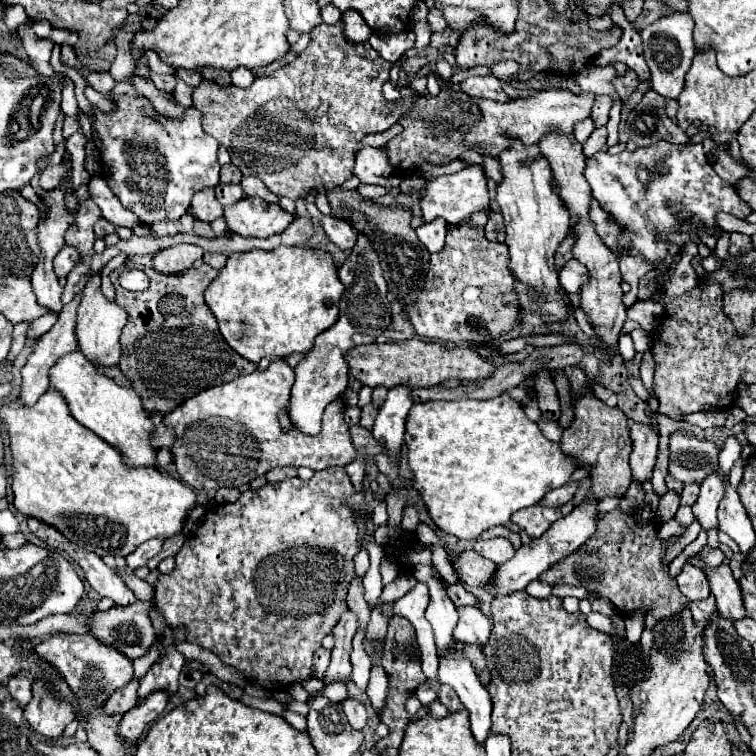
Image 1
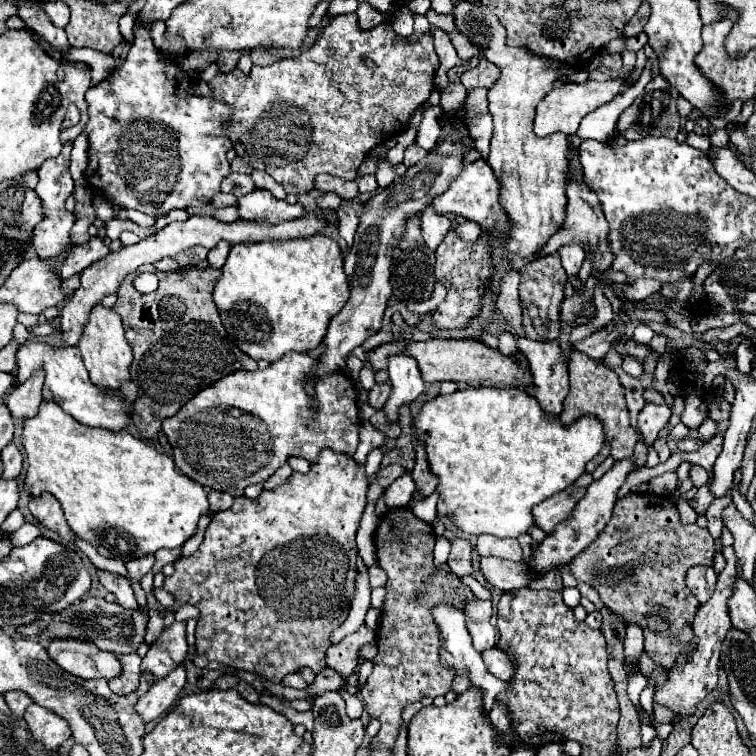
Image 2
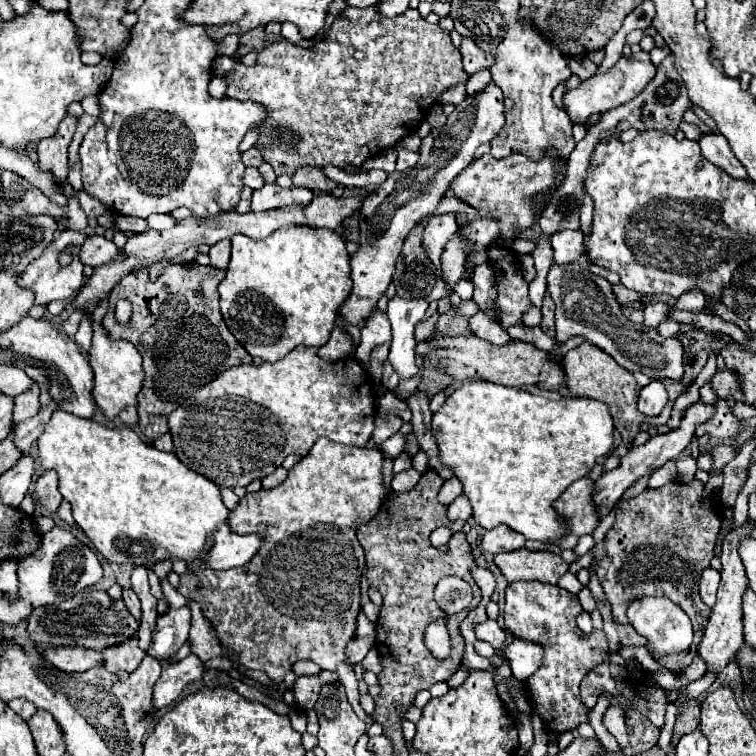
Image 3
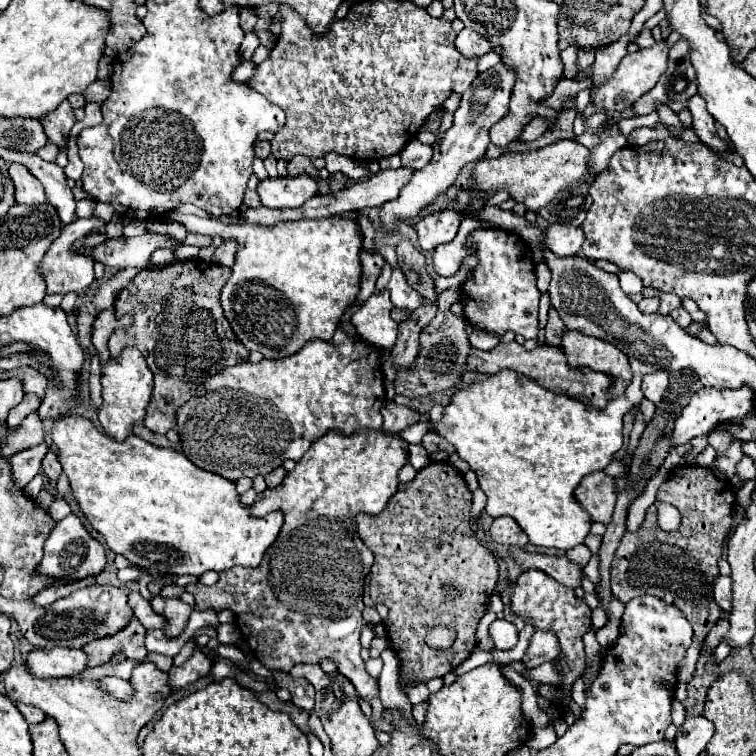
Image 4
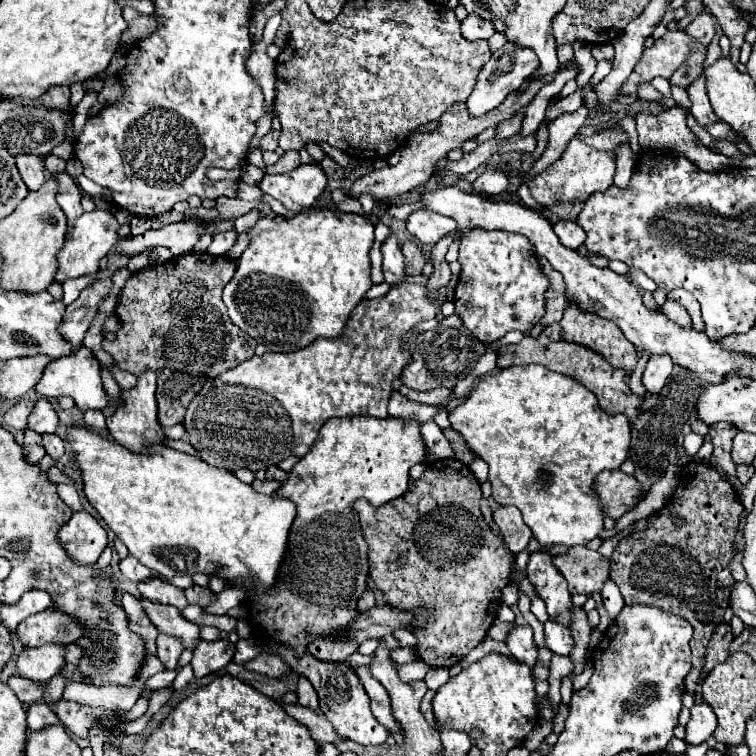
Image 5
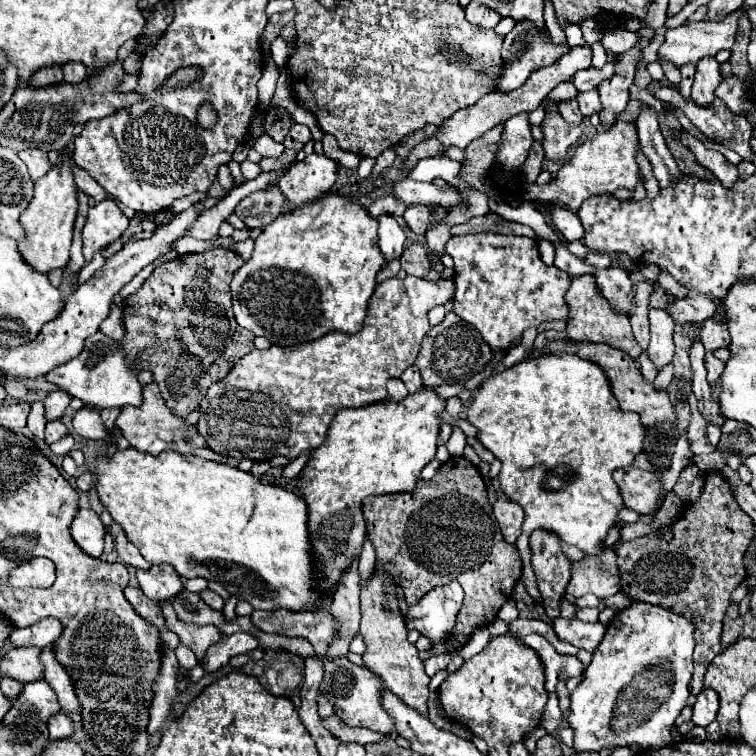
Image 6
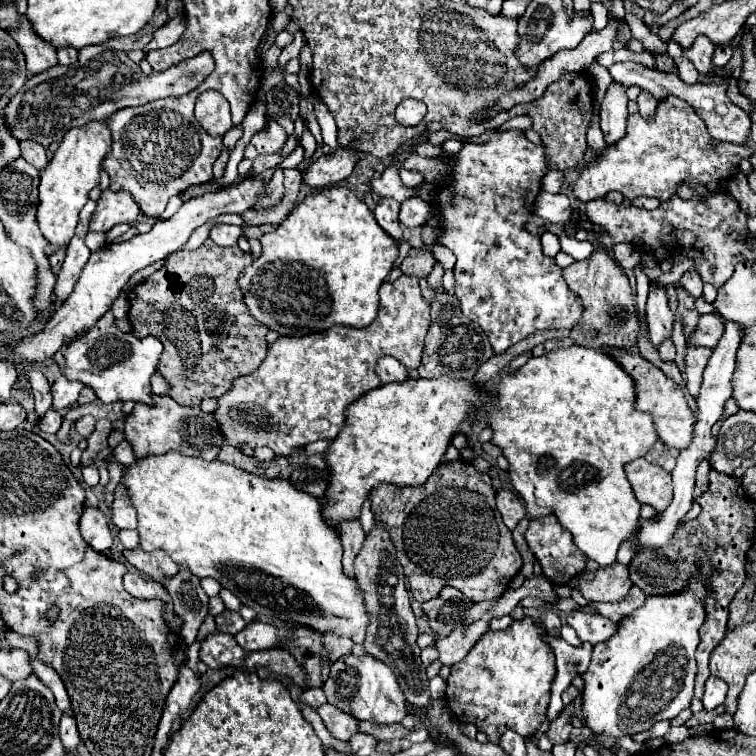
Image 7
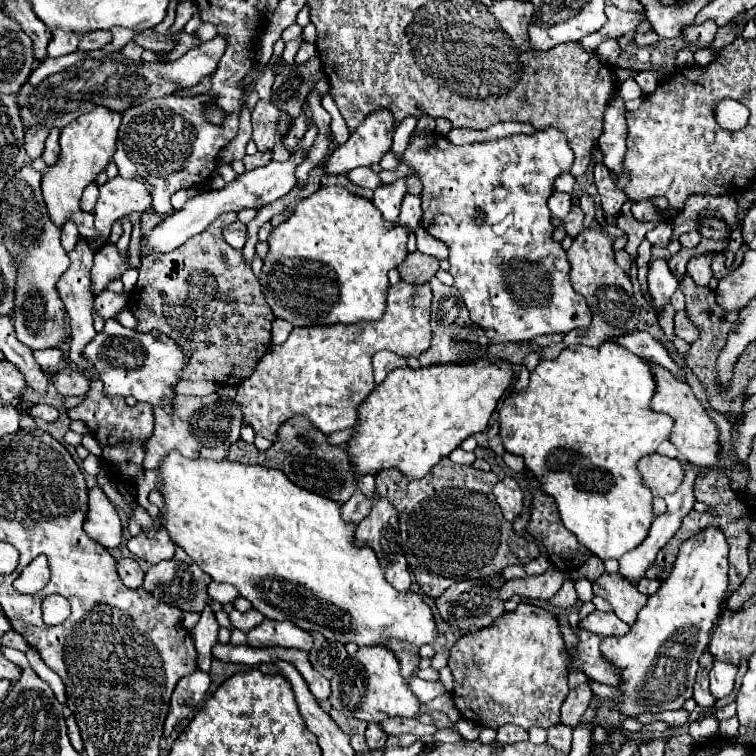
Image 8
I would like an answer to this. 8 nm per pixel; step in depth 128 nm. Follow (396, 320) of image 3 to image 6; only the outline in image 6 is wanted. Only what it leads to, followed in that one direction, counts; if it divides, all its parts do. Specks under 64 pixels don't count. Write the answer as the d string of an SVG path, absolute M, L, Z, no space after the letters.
M388 214L380 216L378 224L380 224L380 228L378 228L378 236L380 236L378 246L380 246L380 252L386 258L386 264L388 264L388 262L398 260L402 256L406 234L404 234L402 226Z

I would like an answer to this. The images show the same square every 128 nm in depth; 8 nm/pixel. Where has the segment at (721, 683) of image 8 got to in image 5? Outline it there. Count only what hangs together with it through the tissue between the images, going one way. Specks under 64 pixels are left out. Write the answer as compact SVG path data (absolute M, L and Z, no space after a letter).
M706 702L696 704L696 706L692 706L692 718L686 724L684 742L692 744L692 746L698 746L712 736L716 726L718 726L716 724L716 714L712 712L712 708Z

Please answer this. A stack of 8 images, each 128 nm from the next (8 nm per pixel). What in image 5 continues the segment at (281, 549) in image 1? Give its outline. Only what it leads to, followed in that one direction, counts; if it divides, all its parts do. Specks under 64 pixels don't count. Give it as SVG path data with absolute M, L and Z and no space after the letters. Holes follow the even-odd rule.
M348 416L332 418L322 426L316 444L292 468L288 480L280 484L280 490L274 492L274 496L294 502L296 518L288 534L288 548L284 552L276 584L266 594L258 590L250 590L250 594L246 594L246 608L252 616L250 624L256 622L262 628L258 630L260 636L266 634L268 640L292 648L296 656L304 656L312 640L330 638L332 634L344 636L344 632L348 632L348 624L356 618L356 604L366 590L368 578L368 544L362 536L362 528L352 506L358 498L366 498L374 506L382 506L402 496L408 490L408 470L422 462L424 454L426 446L416 420L374 420L366 416ZM352 666L352 668L354 668L356 676L360 678L366 694L368 694L368 698L370 698L370 708L372 708L374 718L376 718L382 726L386 726L388 730L400 732L398 724L394 722L392 708L390 708L390 698L388 698L388 692L384 690L384 686L382 686L376 678L372 678L372 674L368 672L368 666Z

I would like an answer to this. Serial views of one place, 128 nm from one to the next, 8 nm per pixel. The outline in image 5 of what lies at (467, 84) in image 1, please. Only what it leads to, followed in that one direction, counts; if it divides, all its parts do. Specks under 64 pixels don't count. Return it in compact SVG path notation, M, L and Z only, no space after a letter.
M470 14L468 18L462 20L462 36L468 42L488 40L492 34L494 34L494 26L488 20L482 20L476 14Z

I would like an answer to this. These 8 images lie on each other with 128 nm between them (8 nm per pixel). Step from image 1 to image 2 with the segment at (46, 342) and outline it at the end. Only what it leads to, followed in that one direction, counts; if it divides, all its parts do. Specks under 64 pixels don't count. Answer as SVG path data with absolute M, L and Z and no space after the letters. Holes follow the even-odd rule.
M204 214L204 216L190 216L186 222L172 222L166 228L162 228L158 234L148 236L144 240L140 240L134 246L124 246L118 252L110 252L106 258L94 262L92 266L88 266L82 274L80 274L80 288L68 298L68 302L62 308L60 314L60 338L62 344L60 346L76 346L78 338L82 334L84 328L84 320L88 320L88 314L92 310L92 306L96 306L106 294L112 294L118 290L120 282L124 280L124 276L128 276L130 272L134 272L138 266L142 264L154 264L158 260L162 260L164 256L176 256L178 252L192 248L192 246L204 246L204 248L214 248L220 240L226 240L230 244L238 244L244 240L250 242L266 242L266 240L290 240L290 238L308 238L312 234L316 234L320 228L324 228L326 222L324 218L318 218L316 214L306 214L298 220L292 222L280 222L276 226L264 224L264 222L218 222L212 216ZM34 372L24 384L16 386L10 392L6 406L18 422L36 416L36 410L42 402L42 384L44 384L44 372Z

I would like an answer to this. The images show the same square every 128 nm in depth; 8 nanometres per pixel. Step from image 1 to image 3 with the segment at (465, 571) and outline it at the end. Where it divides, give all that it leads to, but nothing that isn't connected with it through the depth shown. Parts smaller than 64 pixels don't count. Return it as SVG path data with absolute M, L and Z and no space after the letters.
M514 550L494 556L494 564L500 568L504 578L512 584L516 580L538 580L544 584L556 584L558 578L568 572L568 564L554 552L528 552Z

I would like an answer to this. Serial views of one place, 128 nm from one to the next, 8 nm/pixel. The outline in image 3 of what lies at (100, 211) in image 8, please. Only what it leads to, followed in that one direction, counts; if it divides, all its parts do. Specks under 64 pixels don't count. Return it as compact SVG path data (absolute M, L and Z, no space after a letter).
M72 230L60 232L52 240L52 244L42 252L42 256L36 258L32 264L28 264L28 268L20 274L18 284L20 284L20 288L28 288L28 290L34 292L34 304L46 306L52 300L72 300L78 294L78 290L84 286L82 262L78 258L72 258L72 262L68 266L60 266L58 256L60 256L62 250L66 250L70 246L76 246L76 244L82 244L84 240L86 240L86 232L72 232Z

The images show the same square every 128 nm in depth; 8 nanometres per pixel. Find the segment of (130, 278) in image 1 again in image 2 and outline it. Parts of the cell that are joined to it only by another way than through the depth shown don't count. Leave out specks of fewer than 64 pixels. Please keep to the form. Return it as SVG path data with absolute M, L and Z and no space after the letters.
M144 272L144 274L138 274L132 284L134 284L134 288L136 288L138 292L148 294L148 292L154 292L154 290L158 288L158 276Z

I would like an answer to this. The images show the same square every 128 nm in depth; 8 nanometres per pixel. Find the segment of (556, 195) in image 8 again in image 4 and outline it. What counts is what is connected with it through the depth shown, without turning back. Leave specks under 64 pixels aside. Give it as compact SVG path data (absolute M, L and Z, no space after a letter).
M550 224L544 230L544 244L560 258L576 256L582 248L584 232L578 226L570 224Z

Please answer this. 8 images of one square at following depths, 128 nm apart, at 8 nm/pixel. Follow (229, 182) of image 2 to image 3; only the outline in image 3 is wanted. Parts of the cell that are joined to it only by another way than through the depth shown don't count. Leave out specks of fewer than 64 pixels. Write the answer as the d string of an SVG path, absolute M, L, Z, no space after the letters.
M246 168L244 170L244 176L242 176L242 184L248 186L248 188L252 188L252 190L262 188L264 186L264 180L262 180L258 168Z

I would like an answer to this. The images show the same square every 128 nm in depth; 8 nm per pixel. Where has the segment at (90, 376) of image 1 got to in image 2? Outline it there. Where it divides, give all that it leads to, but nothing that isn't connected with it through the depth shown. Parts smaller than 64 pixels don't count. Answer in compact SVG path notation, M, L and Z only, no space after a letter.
M22 344L16 352L16 362L22 364L22 370L16 374L16 382L22 384L24 378L28 378L34 370L46 372L44 382L44 400L56 402L64 412L68 412L74 420L86 426L106 428L106 430L128 430L132 408L124 402L124 394L118 392L104 392L102 388L94 386L88 378L88 372L84 368L82 356L78 348L58 348L48 344Z

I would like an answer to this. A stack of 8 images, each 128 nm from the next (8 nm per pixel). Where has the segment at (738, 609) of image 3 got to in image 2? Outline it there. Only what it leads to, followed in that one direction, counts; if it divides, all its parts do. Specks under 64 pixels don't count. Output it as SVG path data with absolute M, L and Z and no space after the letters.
M724 548L724 556L728 560L724 572L718 574L718 584L716 590L712 594L712 598L702 604L692 620L692 632L694 638L690 640L690 644L684 648L684 654L680 654L676 658L676 664L668 670L668 678L662 686L656 686L654 690L654 702L670 708L672 712L672 722L678 722L682 718L688 718L696 712L696 706L700 704L700 700L704 700L718 682L718 662L720 662L720 646L722 640L728 632L730 624L730 616L728 616L728 606L726 600L732 596L732 582L736 578L736 568L734 568L734 548Z

